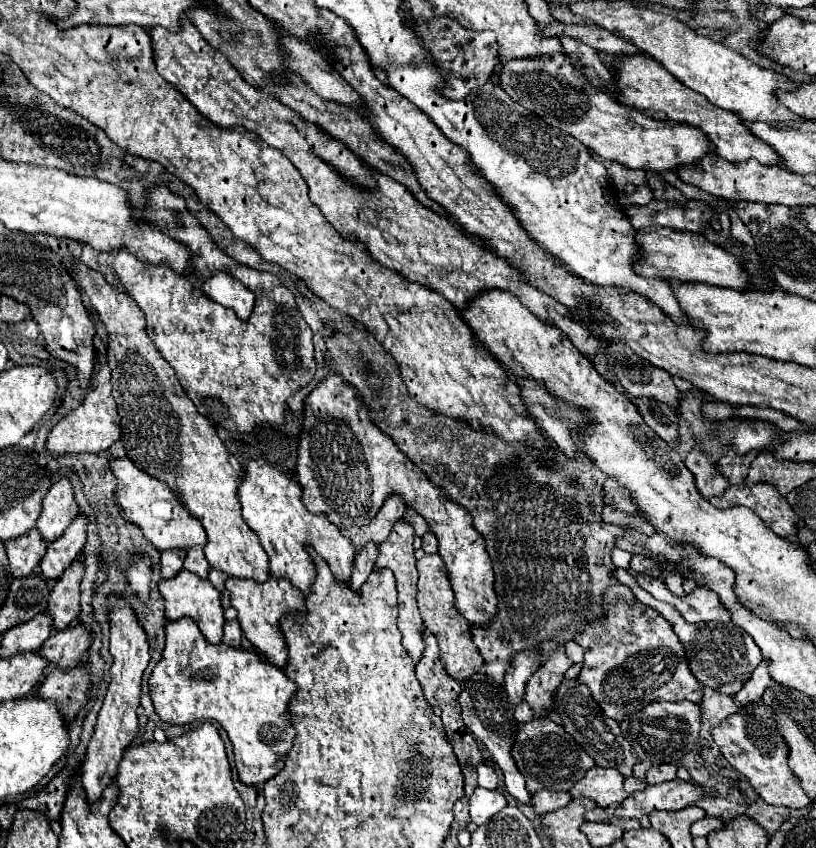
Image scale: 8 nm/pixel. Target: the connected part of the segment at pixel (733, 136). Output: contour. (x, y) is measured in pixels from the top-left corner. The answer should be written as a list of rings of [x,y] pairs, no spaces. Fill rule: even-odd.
[[[631,55],[631,57],[615,57],[615,87],[619,91],[617,99],[625,105],[639,107],[639,109],[653,109],[663,111],[671,121],[689,123],[693,127],[699,127],[707,133],[711,145],[715,147],[715,153],[731,163],[743,163],[747,159],[757,159],[761,165],[781,165],[781,157],[777,151],[769,149],[765,141],[749,133],[747,125],[733,113],[721,107],[715,107],[707,101],[707,97],[701,97],[699,93],[693,93],[689,87],[685,87],[681,81],[677,81],[669,71],[663,69],[659,61],[653,61],[649,55]]]

